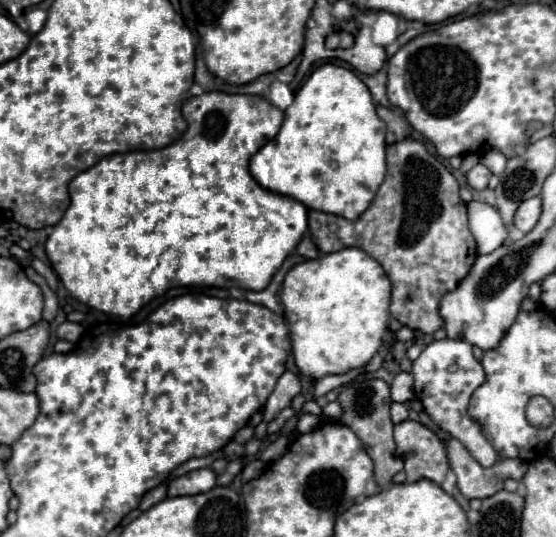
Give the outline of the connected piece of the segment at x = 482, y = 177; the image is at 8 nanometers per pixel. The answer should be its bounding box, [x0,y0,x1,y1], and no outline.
[467,163,491,189]

